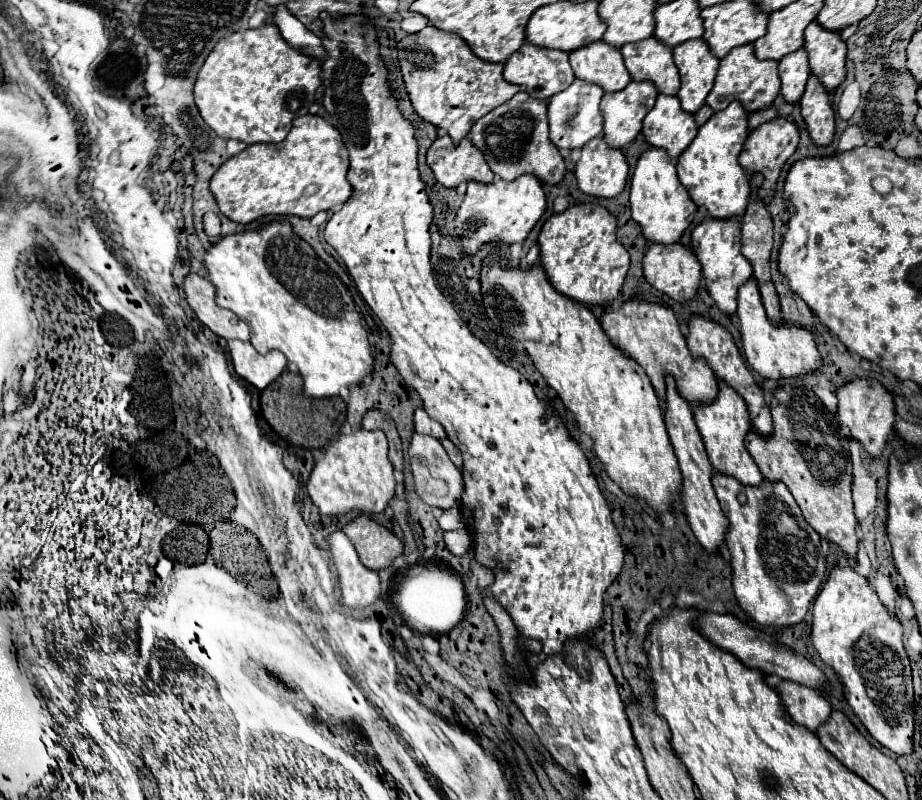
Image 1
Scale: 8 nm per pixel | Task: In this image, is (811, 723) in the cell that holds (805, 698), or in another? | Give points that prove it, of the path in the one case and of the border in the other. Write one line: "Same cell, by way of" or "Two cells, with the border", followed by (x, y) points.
Same cell, by way of (809, 709)

